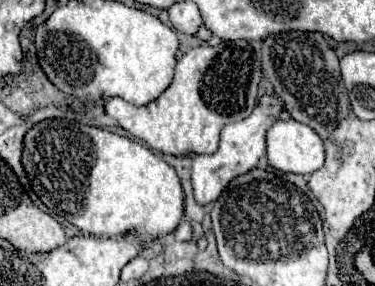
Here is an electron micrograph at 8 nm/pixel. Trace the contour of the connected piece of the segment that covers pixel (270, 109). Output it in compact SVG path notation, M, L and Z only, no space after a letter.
M276 94L260 96L256 108L252 110L252 114L248 118L222 128L220 146L214 154L194 156L192 184L194 184L194 198L200 206L214 202L222 194L222 190L228 186L230 180L256 168L258 160L266 154L266 132L280 118L280 112L284 112L284 110L286 110L286 106L284 106L284 100L280 96L276 96Z

